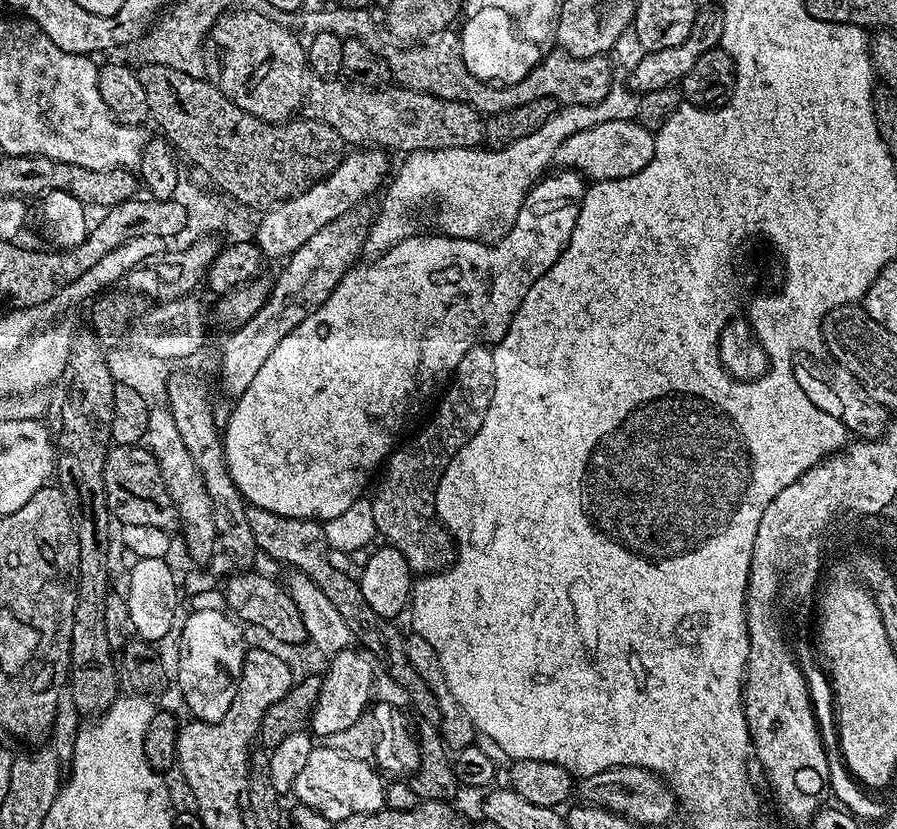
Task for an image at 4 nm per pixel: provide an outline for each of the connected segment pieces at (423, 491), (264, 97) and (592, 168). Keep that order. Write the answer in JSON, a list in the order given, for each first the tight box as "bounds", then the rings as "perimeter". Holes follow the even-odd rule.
[{"bounds":[370,346,494,574],"perimeter":[[[477,346],[468,350],[462,362],[458,362],[443,392],[439,397],[440,405],[429,418],[428,425],[409,444],[401,443],[388,457],[386,467],[378,476],[380,485],[376,493],[370,496],[379,535],[385,536],[388,539],[385,541],[404,555],[413,574],[428,574],[439,569],[443,565],[440,563],[447,556],[449,559],[453,551],[454,541],[436,515],[436,487],[448,469],[446,462],[451,462],[458,450],[474,438],[489,409],[490,398],[494,398],[492,348]],[[460,420],[468,420],[466,428],[460,428],[460,424],[464,424]],[[432,460],[440,460],[440,464],[434,466]]]},{"bounds":[211,10,310,124],"perimeter":[[[233,10],[212,25],[211,35],[216,36],[216,48],[224,52],[220,56],[220,69],[214,75],[214,83],[227,94],[246,114],[254,114],[254,118],[262,118],[266,122],[280,124],[290,121],[299,113],[301,104],[306,100],[306,84],[304,75],[310,72],[308,54],[301,37],[291,27],[278,23],[260,12]]]},{"bounds":[555,120,655,182],"perimeter":[[[635,120],[604,122],[590,130],[582,130],[562,142],[562,146],[558,146],[556,151],[555,163],[564,167],[561,169],[583,174],[592,182],[631,180],[634,174],[638,174],[638,170],[648,165],[650,158],[654,158],[655,141],[655,135],[646,131]]]}]

